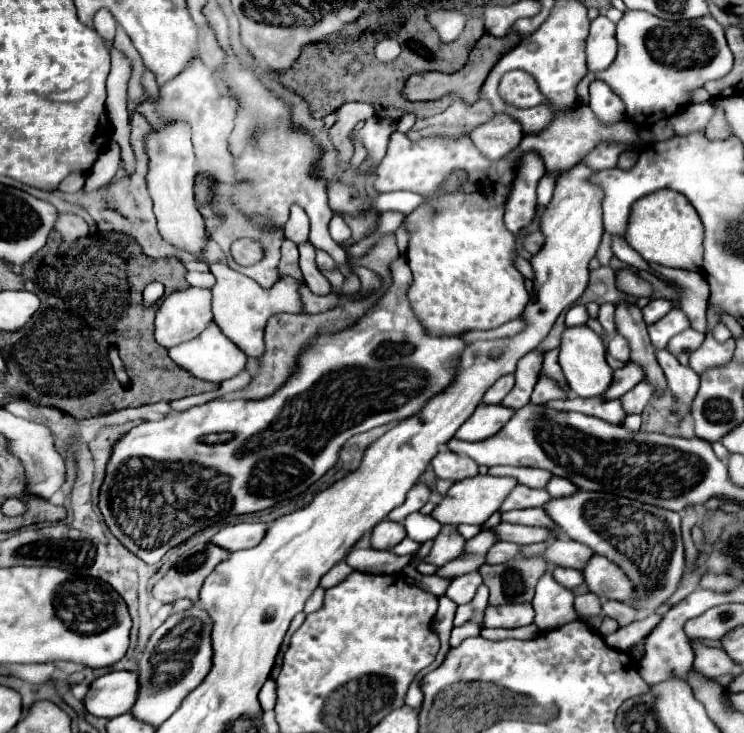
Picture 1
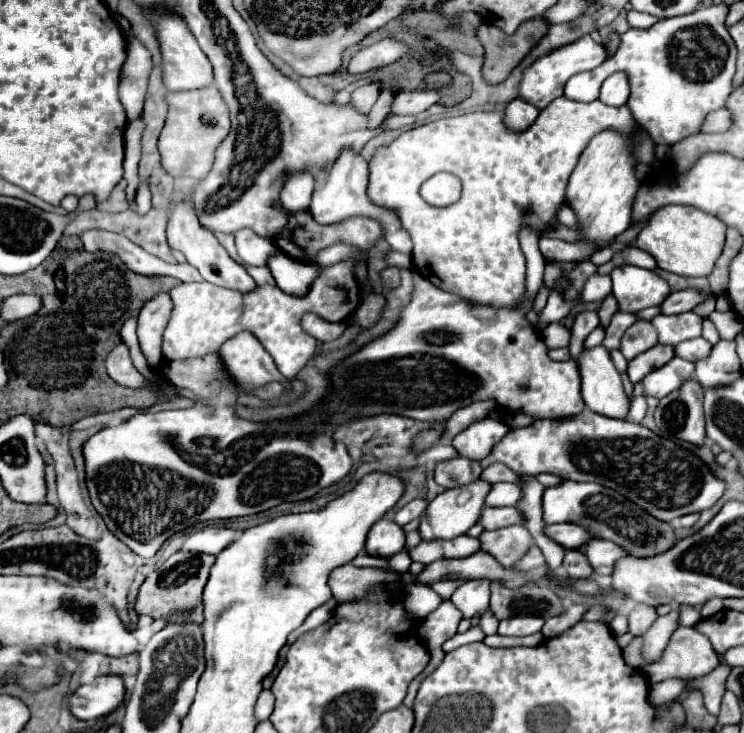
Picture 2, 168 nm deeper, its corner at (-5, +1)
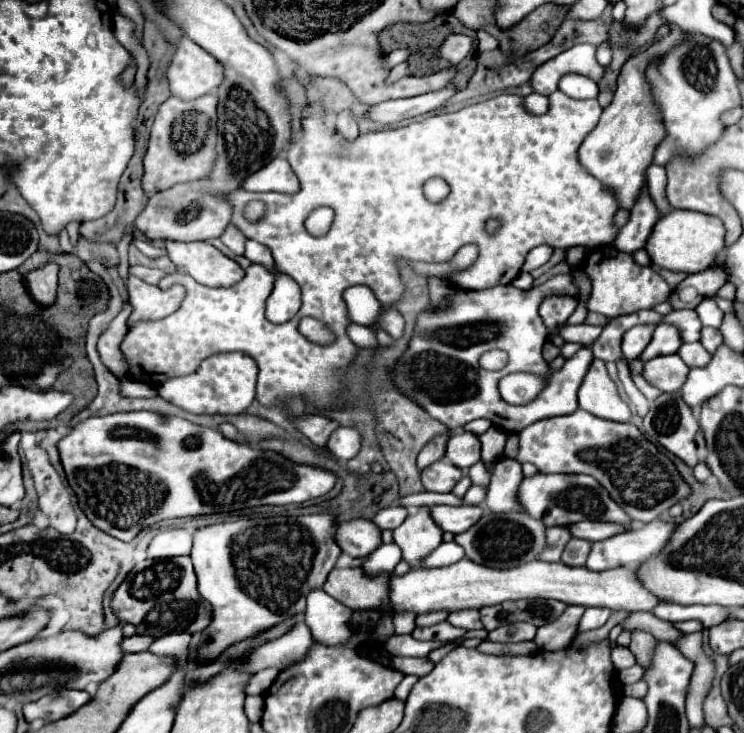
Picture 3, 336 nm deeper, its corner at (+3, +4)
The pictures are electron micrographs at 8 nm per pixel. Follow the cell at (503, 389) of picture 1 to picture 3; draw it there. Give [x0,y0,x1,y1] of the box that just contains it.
[417,436,449,470]

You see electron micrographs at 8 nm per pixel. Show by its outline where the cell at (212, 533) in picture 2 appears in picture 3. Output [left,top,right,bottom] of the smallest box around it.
[147,528,191,558]

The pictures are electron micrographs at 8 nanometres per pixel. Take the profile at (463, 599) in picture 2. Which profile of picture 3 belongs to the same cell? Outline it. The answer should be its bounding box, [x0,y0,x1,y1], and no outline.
[447,610,483,630]

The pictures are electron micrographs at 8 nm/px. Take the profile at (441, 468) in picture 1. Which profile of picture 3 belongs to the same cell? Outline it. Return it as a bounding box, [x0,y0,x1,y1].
[421,460,461,492]

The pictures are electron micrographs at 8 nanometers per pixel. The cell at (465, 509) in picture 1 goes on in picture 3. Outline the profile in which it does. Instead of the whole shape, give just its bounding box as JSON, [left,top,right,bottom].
[393,506,443,566]

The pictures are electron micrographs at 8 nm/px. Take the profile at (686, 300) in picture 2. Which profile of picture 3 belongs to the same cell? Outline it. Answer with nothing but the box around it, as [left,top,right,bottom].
[669,264,727,310]

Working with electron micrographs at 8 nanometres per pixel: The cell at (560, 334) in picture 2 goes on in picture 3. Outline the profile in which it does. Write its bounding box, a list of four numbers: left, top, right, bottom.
[559,324,601,346]

